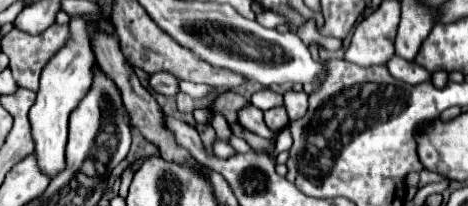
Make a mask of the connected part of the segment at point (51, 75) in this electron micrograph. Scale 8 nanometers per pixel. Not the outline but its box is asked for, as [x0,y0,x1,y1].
[29,16,95,178]

